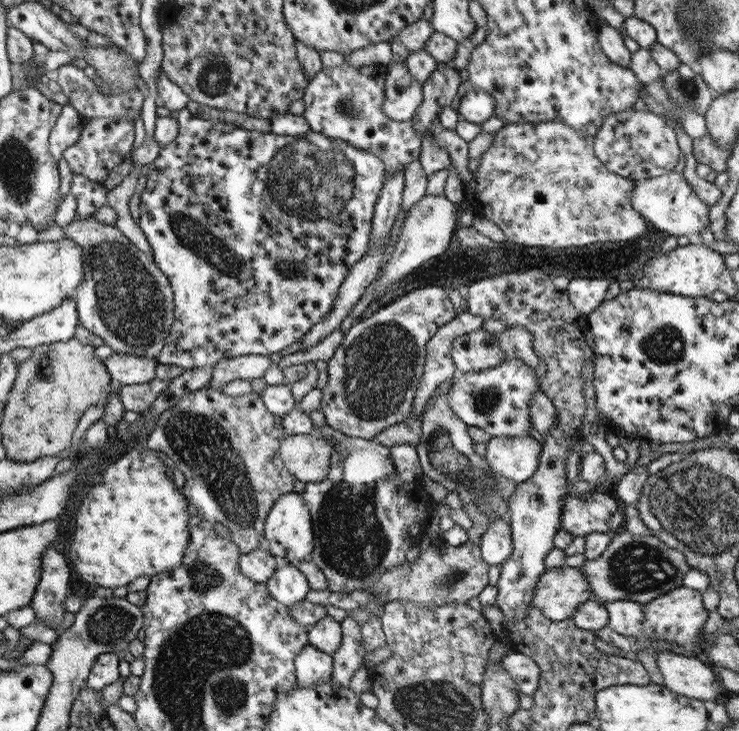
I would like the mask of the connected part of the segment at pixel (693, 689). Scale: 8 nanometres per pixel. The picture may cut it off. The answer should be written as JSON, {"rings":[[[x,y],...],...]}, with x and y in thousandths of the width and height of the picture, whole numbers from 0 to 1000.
{"rings":[[[909,892],[885,897],[897,927],[896,938],[917,951],[949,959],[965,959],[978,941],[974,932],[950,902],[930,900]]]}

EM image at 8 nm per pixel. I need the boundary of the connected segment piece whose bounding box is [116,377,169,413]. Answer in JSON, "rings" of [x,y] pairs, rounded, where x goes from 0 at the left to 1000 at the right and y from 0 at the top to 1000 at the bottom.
{"rings":[[[204,518],[194,525],[164,527],[157,536],[168,561],[177,564],[195,562],[215,539],[219,531],[226,528],[229,520]]]}

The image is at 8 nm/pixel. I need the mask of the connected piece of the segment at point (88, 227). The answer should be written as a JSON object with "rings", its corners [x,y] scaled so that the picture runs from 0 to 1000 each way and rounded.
{"rings":[[[124,297],[115,301],[99,301],[88,313],[88,321],[93,328],[101,331],[101,337],[110,339],[112,375],[110,389],[103,394],[99,402],[101,410],[101,420],[104,424],[106,442],[119,451],[123,457],[133,460],[138,465],[138,471],[147,473],[153,483],[158,484],[179,484],[180,487],[195,487],[196,490],[206,491],[208,487],[214,487],[218,482],[222,466],[225,465],[225,457],[229,451],[229,445],[234,438],[231,430],[233,421],[233,397],[227,391],[227,383],[225,378],[212,367],[212,363],[206,356],[206,350],[202,346],[187,342],[180,334],[175,332],[175,328],[161,317],[158,309],[149,306],[138,306],[134,302],[129,302]]]}

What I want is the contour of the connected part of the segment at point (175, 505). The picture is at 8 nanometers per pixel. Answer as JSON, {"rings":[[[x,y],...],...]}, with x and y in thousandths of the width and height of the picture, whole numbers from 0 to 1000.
{"rings":[[[180,614],[147,635],[139,643],[139,658],[124,663],[104,692],[99,739],[89,765],[95,782],[118,799],[156,806],[173,800],[185,788],[206,789],[242,774],[254,743],[257,707],[250,699],[253,685],[245,681],[242,670],[225,651],[225,637],[210,617]]]}

